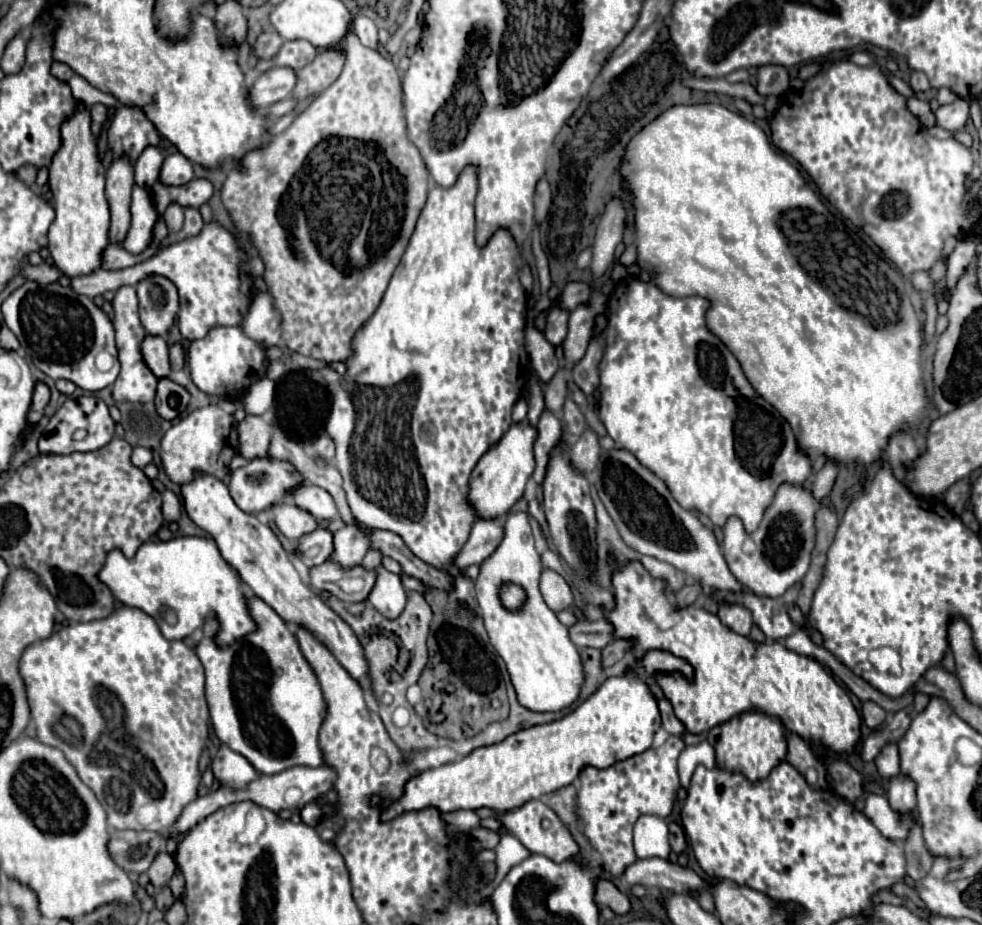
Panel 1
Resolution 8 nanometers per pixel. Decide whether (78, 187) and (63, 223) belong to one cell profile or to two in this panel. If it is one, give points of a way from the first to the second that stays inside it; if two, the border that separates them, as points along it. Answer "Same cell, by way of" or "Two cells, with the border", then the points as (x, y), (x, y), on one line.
Same cell, by way of (59, 205)

